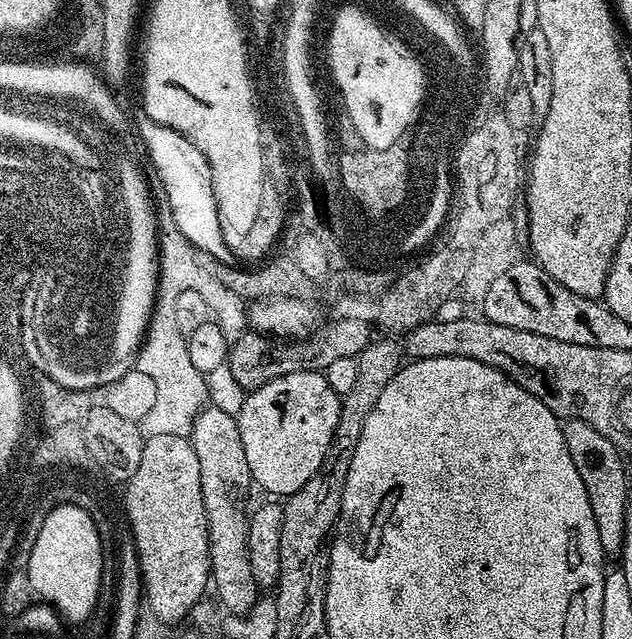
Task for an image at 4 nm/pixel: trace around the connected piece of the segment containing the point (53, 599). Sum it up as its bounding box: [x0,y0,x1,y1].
[26,502,103,619]

